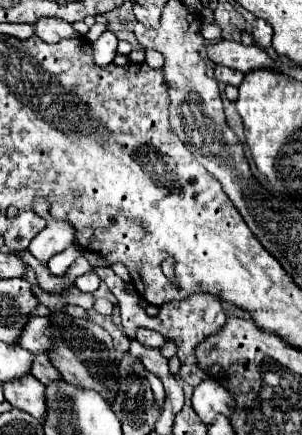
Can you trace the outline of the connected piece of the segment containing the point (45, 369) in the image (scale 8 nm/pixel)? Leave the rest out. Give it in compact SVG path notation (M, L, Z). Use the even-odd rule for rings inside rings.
M37 353L35 359L33 359L33 365L31 365L31 375L37 377L43 385L49 383L49 381L55 381L57 377L57 369L51 365L51 361L45 357L45 353Z

